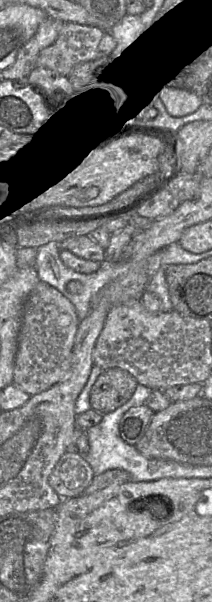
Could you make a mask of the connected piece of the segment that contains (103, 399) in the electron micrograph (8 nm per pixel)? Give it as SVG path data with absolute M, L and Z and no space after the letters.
M120 368L104 370L91 389L91 409L102 414L114 412L131 399L138 384L126 370Z

